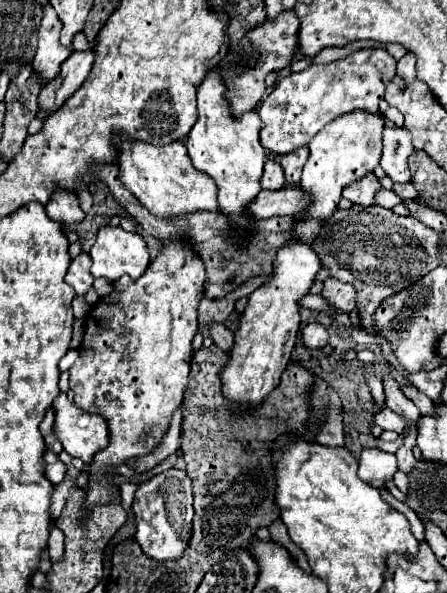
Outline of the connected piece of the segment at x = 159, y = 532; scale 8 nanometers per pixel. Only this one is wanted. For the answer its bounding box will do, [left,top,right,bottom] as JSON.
[132,468,192,562]

